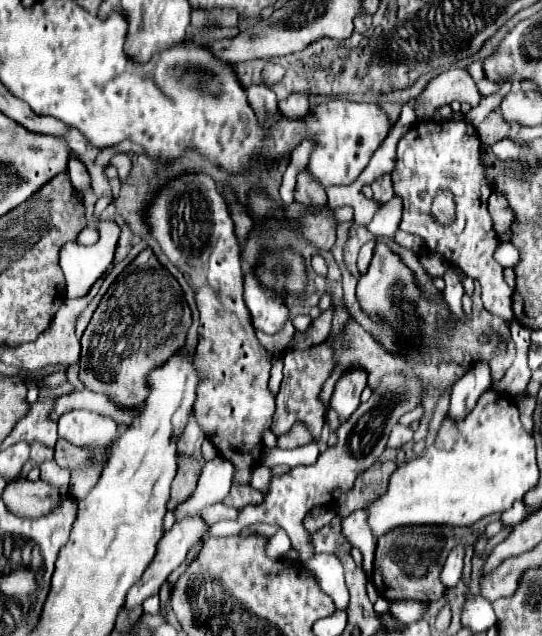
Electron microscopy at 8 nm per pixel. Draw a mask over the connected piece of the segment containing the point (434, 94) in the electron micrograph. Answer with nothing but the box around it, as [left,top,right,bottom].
[415,70,481,120]

